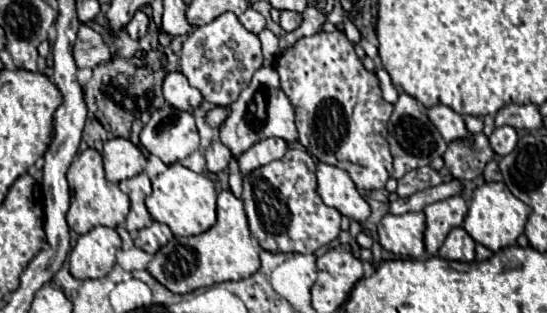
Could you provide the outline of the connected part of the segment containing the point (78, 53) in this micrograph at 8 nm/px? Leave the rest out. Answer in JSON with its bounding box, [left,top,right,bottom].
[73,24,111,68]

